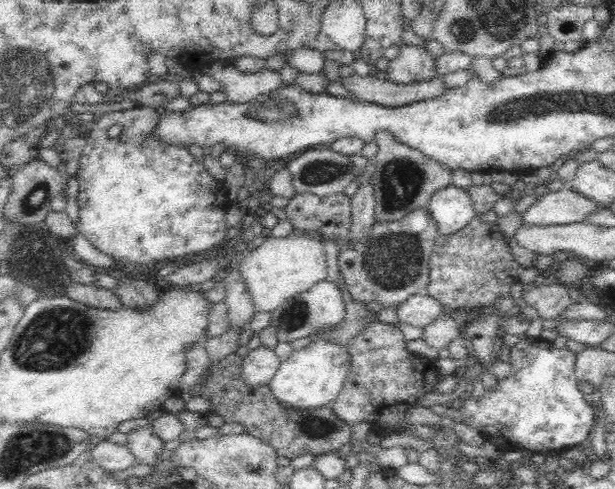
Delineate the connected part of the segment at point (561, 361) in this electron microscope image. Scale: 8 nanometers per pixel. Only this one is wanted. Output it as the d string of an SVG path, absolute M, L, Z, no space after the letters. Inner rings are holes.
M540 337L535 339L529 339L527 343L517 343L511 347L509 362L513 368L512 378L509 380L502 379L498 380L497 387L491 391L487 392L484 397L479 401L474 401L466 396L458 405L463 414L467 417L466 424L472 426L472 428L477 428L479 432L484 435L489 435L491 440L497 442L499 447L503 450L508 449L509 447L522 447L530 449L537 453L546 452L547 449L562 450L564 448L569 448L573 451L575 445L588 443L591 436L593 425L595 424L595 416L593 408L584 400L584 394L578 389L578 379L574 375L574 363L575 363L575 354L568 349L568 347L555 348L553 344L548 343L546 340L541 339Z

